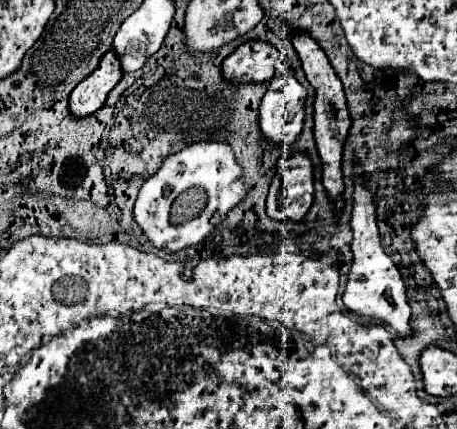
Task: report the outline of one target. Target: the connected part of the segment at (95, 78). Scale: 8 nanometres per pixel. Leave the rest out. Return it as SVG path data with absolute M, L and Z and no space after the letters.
M111 49L101 57L99 67L71 91L71 113L75 117L93 115L105 103L109 91L121 81L121 77L121 63L117 61L117 53L113 53Z

